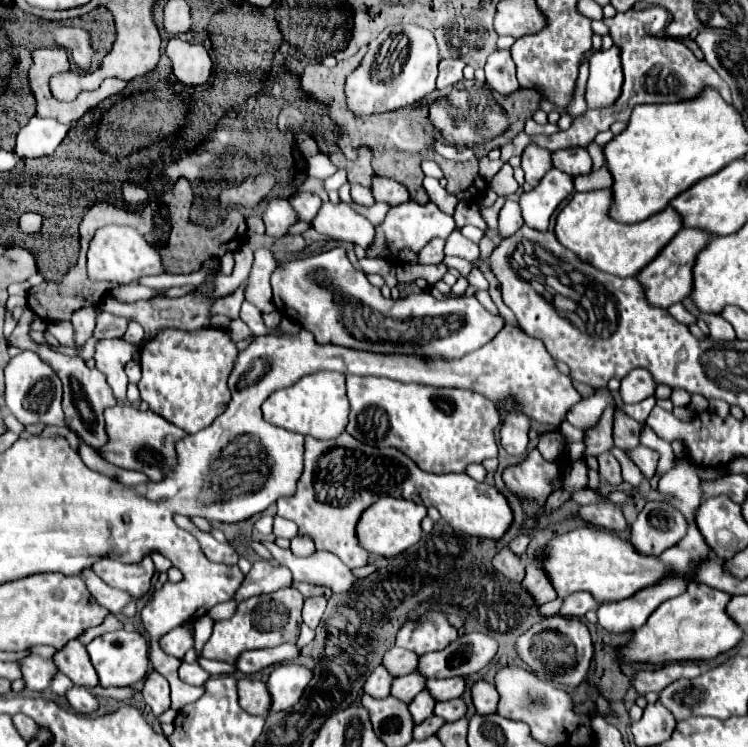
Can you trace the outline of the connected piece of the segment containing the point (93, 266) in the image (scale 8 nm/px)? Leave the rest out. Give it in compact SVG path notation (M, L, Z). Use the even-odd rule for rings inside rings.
M103 227L91 239L87 251L87 273L91 281L113 281L113 283L131 283L143 275L163 273L163 265L155 247L151 247L135 229L131 227Z

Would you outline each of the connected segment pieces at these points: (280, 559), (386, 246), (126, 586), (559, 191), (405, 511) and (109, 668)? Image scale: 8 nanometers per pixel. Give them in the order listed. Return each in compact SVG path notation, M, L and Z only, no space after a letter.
M261 542L275 557L277 563L285 565L293 573L293 581L305 581L311 585L327 585L335 593L341 593L345 587L355 585L355 577L351 575L351 569L343 565L335 555L327 551L315 551L311 557L301 559L295 557L289 549L279 549L274 542Z
M403 203L403 205L397 205L393 207L383 225L377 227L377 235L375 235L375 241L371 245L371 249L367 251L367 257L377 257L381 255L383 259L389 259L389 261L395 261L397 263L397 253L399 249L403 247L411 247L413 251L419 251L423 245L427 245L429 239L433 237L449 237L453 231L455 231L455 221L451 215L443 213L435 203L425 203L425 205L419 205L419 203Z
M143 557L141 563L135 565L125 565L115 559L99 559L95 561L93 571L109 585L115 589L121 589L129 593L133 599L143 597L149 587L151 587L151 577L155 575L155 567L151 557Z
M549 169L537 187L519 197L519 207L525 223L535 231L547 231L549 217L571 193L573 177L567 177L563 171Z
M381 497L377 503L367 507L357 523L357 537L359 543L369 551L377 553L383 557L395 557L415 545L423 531L421 531L421 521L427 515L427 507L411 503L407 499L393 499L393 497Z
M119 629L119 631L105 633L105 635L97 637L97 639L93 639L87 645L87 651L89 651L91 663L93 663L93 667L95 667L97 675L99 675L101 687L131 687L131 685L143 681L143 677L149 671L147 639L137 631L127 633L127 631Z

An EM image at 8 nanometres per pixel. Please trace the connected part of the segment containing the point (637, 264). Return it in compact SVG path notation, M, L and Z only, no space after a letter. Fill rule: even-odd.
M589 191L589 193L573 193L571 201L561 209L555 221L555 235L557 241L573 251L581 261L597 267L599 271L617 275L617 277L631 277L637 275L659 251L661 247L681 229L679 215L671 211L671 207L651 215L649 219L625 225L617 223L607 217L607 209L611 205L611 191Z

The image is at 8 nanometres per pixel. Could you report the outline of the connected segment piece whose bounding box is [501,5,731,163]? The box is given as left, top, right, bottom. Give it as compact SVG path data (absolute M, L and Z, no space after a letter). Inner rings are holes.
M653 5L643 11L629 9L625 13L617 13L611 19L603 19L603 23L609 27L609 35L613 39L613 45L621 47L621 65L623 68L623 93L617 99L617 103L609 109L589 109L583 117L575 119L573 125L567 131L559 131L551 137L547 135L527 135L519 133L509 145L501 147L501 161L509 161L515 155L521 155L523 149L531 143L535 143L541 149L547 151L559 151L565 147L587 147L597 133L607 131L611 123L615 121L629 121L629 115L635 105L641 103L679 103L679 101L691 101L697 99L707 87L713 87L719 91L727 103L731 103L731 93L727 83L717 75L713 67L709 67L705 61L697 59L683 43L667 39L665 27L669 25L669 11L665 7Z

